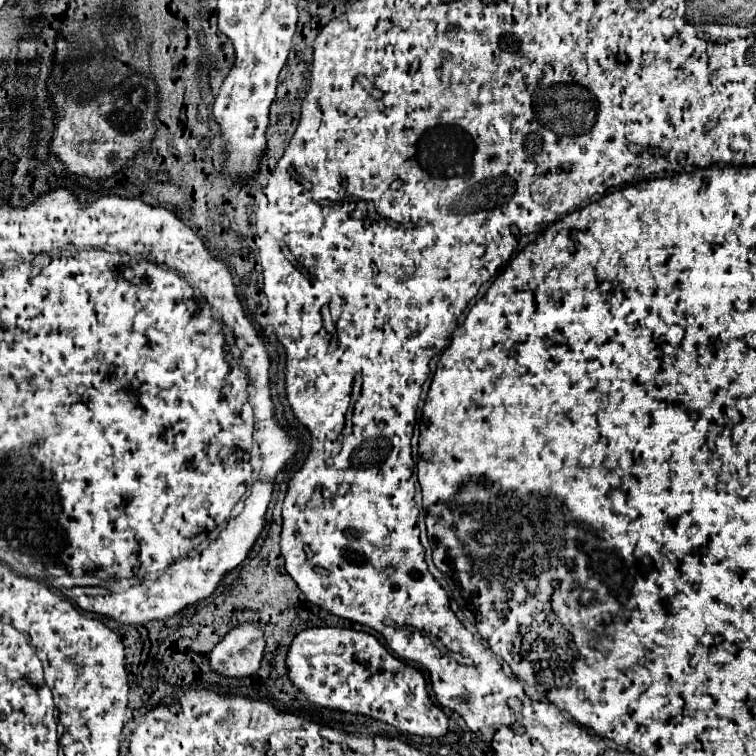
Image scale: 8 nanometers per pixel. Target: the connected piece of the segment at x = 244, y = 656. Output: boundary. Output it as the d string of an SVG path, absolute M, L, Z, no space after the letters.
M252 623L230 629L210 653L210 665L226 677L248 677L258 671L264 657L264 633Z

